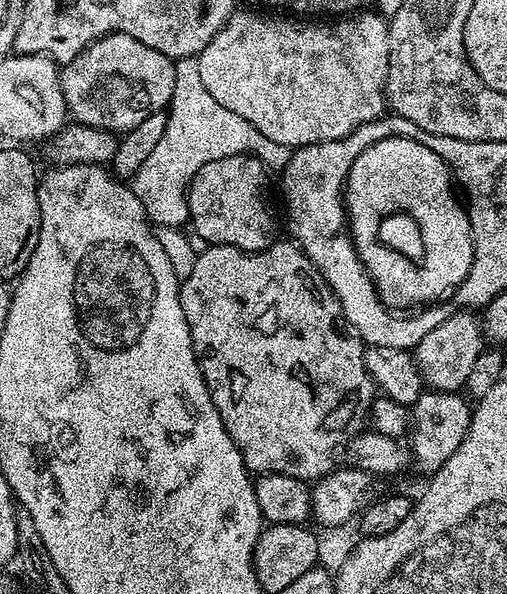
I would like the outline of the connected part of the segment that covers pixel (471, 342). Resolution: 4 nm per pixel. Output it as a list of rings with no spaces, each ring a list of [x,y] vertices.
[[[459,310],[436,322],[433,329],[415,346],[414,359],[420,372],[420,379],[434,392],[460,392],[470,378],[480,352],[486,348],[481,321],[471,311]]]

